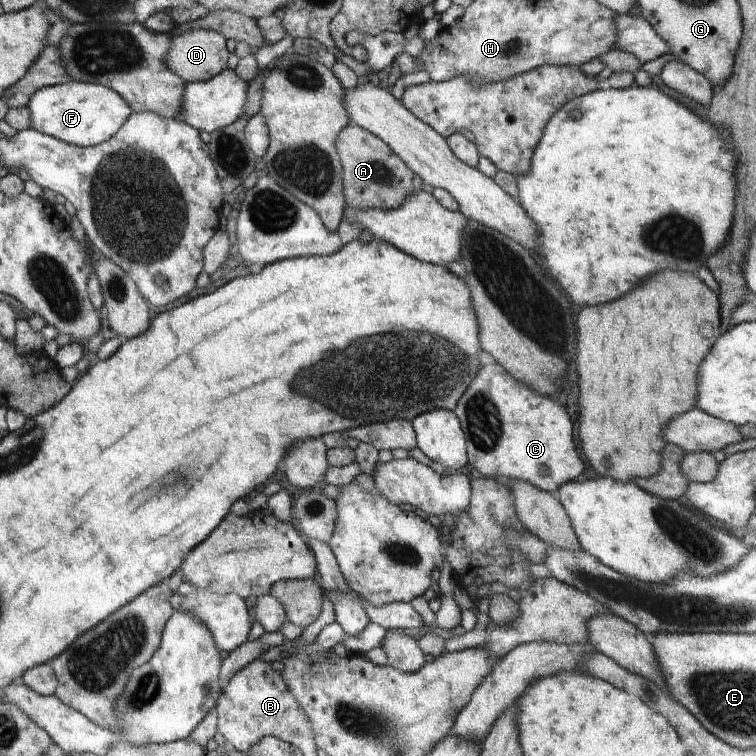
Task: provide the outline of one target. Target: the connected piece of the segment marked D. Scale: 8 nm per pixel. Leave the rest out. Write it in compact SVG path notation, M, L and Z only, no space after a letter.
M200 29L171 36L167 65L186 83L208 81L227 69L228 53L224 36Z

